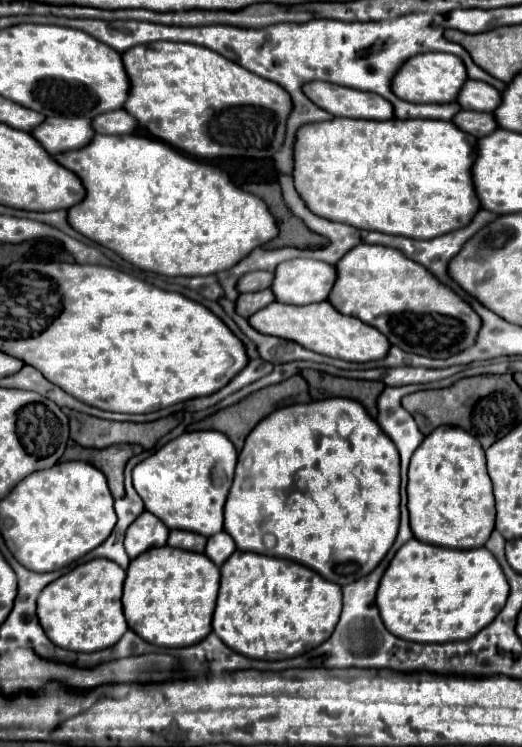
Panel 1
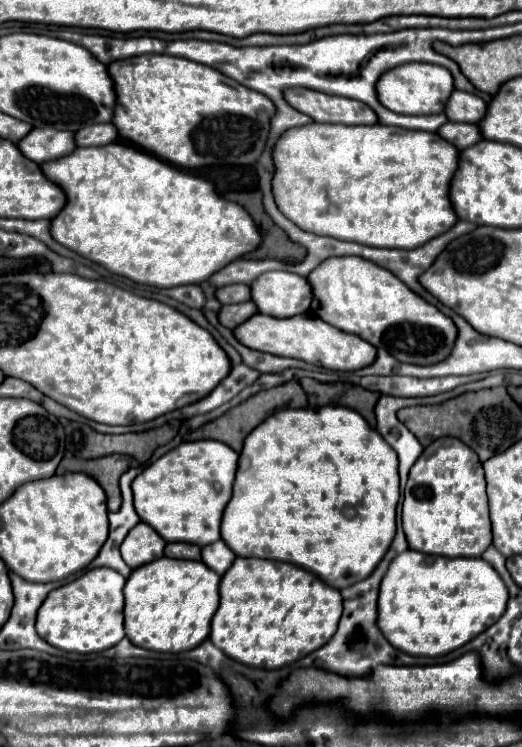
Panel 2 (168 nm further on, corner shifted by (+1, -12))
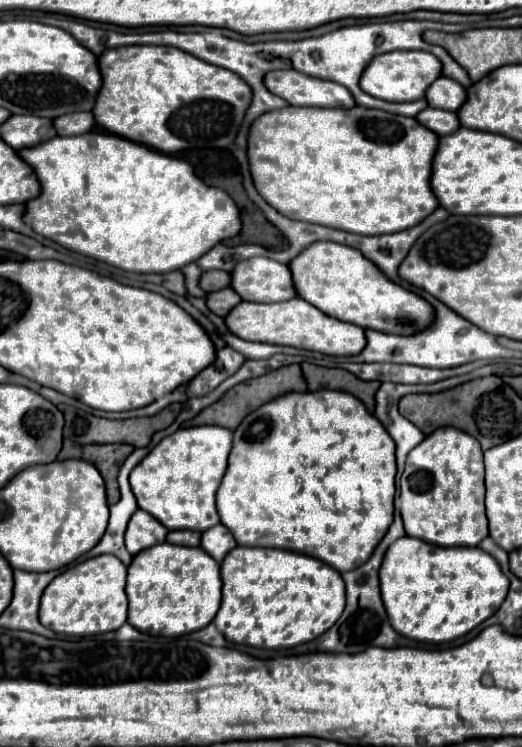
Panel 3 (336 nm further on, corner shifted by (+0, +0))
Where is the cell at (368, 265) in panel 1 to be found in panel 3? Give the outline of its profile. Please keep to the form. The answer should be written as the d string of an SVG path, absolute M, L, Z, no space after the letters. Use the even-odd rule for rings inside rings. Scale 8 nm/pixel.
M314 242L288 266L300 298L324 314L352 322L364 330L414 336L434 322L434 306L430 306L422 296L386 278L386 274L382 274L380 268L356 248L336 242Z

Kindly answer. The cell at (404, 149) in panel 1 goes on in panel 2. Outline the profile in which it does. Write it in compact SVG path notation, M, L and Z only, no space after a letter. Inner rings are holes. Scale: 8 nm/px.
M311 122L285 130L273 146L273 198L283 216L305 232L365 246L417 248L457 222L449 202L449 180L457 170L457 160L459 150L437 134L381 124L343 126Z

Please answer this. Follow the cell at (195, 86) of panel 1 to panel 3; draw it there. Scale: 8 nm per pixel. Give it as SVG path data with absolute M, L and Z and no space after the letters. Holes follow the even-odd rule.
M122 46L106 50L98 58L102 72L102 88L94 108L96 122L114 134L146 144L148 148L178 154L190 148L228 148L244 122L246 108L250 108L250 88L238 74L206 64L188 52L172 46Z

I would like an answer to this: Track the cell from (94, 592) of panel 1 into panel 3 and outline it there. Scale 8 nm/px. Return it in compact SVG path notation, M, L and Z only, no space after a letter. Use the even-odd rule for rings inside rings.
M102 554L90 560L84 560L62 574L58 574L42 594L40 620L46 628L56 634L68 636L92 636L118 630L126 622L128 600L126 600L126 566L110 556Z

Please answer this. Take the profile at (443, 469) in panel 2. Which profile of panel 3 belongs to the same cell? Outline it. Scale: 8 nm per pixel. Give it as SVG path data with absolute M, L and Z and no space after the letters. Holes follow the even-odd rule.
M448 426L426 436L406 460L406 470L400 478L400 502L400 514L408 536L438 546L478 546L488 536L488 518L484 510L484 462L478 440Z

